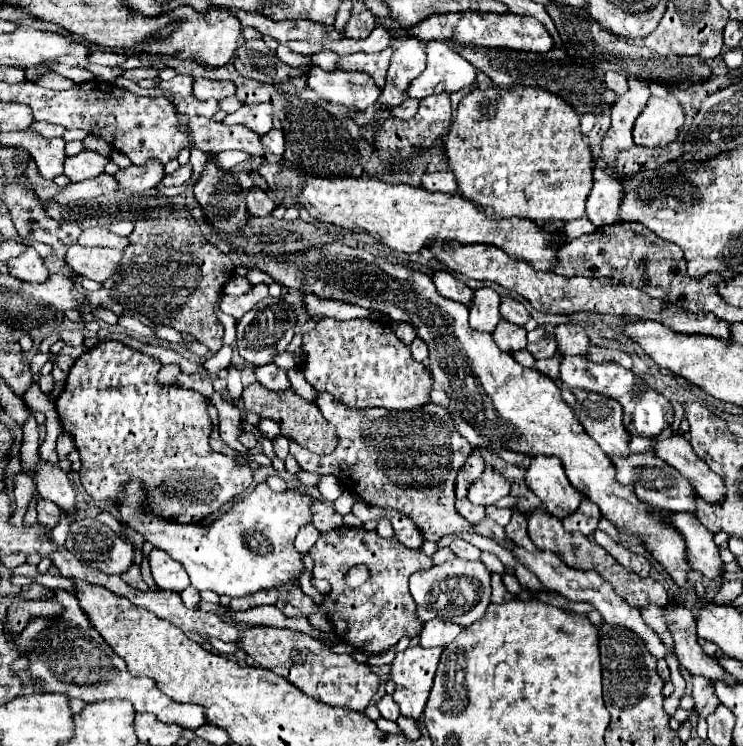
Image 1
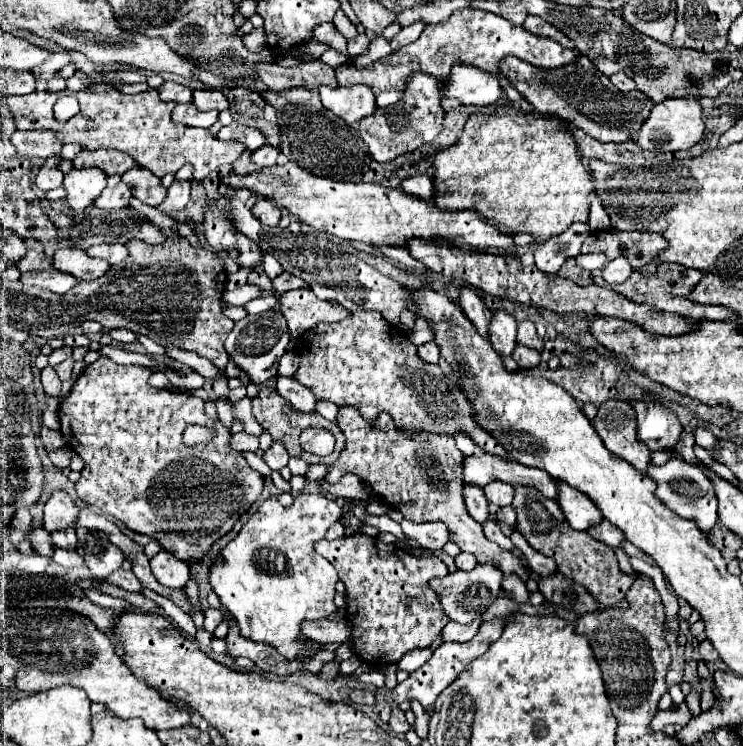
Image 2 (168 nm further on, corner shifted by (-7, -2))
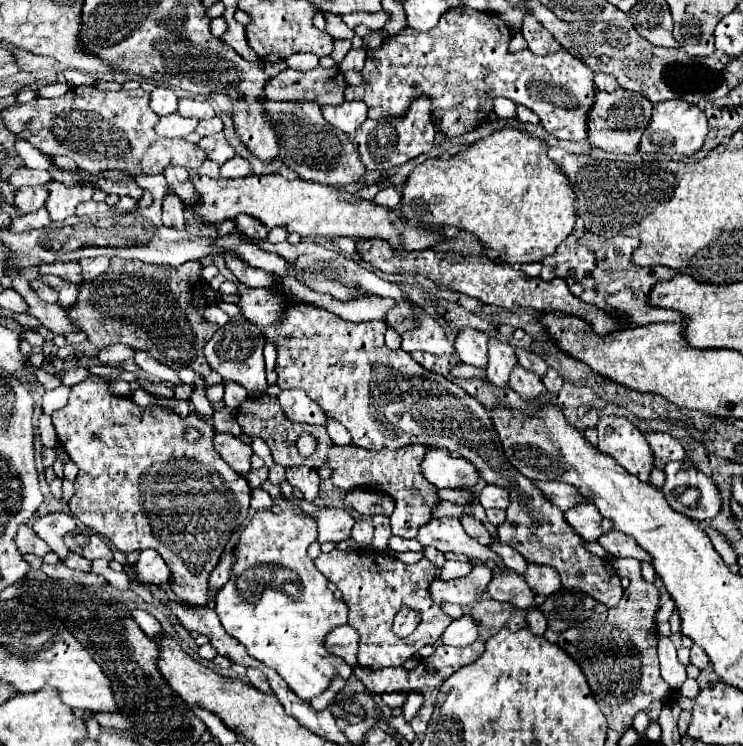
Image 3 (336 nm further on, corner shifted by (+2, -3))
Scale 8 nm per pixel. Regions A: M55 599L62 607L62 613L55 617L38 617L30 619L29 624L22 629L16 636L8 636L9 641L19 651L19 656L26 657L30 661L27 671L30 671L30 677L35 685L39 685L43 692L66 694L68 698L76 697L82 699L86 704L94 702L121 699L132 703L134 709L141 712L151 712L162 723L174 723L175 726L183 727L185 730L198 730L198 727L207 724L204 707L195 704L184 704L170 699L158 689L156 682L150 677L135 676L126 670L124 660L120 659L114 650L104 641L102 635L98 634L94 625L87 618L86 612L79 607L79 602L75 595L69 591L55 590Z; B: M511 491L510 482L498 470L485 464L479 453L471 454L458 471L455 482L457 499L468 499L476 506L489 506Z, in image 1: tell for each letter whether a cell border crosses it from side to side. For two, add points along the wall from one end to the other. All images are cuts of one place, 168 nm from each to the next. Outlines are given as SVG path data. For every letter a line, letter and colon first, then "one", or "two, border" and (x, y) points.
A: one
B: two, border (487, 466), (466, 491), (467, 498)

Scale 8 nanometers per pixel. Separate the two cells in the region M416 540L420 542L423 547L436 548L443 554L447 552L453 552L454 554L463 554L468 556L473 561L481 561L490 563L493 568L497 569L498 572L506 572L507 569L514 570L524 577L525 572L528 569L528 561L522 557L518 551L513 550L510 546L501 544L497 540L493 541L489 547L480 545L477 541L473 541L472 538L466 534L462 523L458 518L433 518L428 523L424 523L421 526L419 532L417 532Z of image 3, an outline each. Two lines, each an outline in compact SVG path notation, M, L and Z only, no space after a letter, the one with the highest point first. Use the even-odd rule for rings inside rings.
M433 518L421 526L416 540L423 547L436 548L443 554L453 552L463 554L473 561L490 563L498 572L506 572L507 567L496 551L480 545L466 534L458 518Z
M497 540L493 541L489 547L491 550L496 551L496 554L503 559L507 569L514 570L522 577L525 576L529 562L518 551L513 550L510 546L501 544Z

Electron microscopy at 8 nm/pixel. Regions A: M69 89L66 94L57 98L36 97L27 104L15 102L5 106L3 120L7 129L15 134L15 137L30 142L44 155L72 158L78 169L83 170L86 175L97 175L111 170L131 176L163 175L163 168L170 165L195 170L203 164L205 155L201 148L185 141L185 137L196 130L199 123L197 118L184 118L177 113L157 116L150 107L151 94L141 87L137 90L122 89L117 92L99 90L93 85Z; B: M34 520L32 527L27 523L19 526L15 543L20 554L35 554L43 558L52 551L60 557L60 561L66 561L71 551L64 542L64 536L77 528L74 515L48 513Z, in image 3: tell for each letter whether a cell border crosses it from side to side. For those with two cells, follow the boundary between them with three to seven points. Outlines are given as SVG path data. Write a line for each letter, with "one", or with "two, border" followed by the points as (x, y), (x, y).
A: two, border (160, 117), (153, 126), (153, 129), (158, 134), (164, 137), (184, 138)
B: two, border (32, 527), (33, 531), (51, 550)

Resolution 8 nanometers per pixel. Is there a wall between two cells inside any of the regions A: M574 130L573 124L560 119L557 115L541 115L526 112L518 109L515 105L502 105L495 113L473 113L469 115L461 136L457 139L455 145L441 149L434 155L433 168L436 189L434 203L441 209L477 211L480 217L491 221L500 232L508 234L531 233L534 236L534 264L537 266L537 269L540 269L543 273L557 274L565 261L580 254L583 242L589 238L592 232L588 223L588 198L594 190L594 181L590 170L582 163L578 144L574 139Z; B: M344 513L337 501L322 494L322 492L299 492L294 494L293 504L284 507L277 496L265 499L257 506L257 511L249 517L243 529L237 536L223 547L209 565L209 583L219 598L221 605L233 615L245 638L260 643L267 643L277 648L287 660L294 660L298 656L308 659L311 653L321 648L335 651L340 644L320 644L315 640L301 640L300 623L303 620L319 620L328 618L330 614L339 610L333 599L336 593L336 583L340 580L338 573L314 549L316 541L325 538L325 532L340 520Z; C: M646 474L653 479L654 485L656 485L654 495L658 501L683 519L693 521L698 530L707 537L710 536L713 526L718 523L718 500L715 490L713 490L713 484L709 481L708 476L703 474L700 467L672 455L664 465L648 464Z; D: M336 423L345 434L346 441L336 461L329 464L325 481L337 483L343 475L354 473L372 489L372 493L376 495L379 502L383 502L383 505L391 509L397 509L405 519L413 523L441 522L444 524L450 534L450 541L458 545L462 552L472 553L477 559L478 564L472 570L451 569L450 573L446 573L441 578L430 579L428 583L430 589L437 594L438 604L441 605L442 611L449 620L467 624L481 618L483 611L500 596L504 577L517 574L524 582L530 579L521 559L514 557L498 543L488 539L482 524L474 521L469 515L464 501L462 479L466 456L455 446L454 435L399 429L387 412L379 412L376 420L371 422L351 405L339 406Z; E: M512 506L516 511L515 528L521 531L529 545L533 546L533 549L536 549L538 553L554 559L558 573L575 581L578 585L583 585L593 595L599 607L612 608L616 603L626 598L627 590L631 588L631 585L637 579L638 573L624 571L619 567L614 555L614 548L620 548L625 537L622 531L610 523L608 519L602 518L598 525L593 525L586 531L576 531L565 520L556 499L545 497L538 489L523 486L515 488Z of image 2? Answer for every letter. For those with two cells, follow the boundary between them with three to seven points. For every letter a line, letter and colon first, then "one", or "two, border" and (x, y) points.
A: two, border (587, 222), (575, 221), (565, 230), (554, 234), (542, 243), (534, 245)
B: one
C: one
D: two, border (478, 564), (493, 564), (504, 576)
E: two, border (585, 532), (599, 540), (613, 548)

